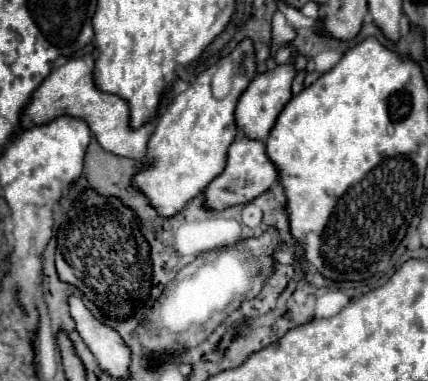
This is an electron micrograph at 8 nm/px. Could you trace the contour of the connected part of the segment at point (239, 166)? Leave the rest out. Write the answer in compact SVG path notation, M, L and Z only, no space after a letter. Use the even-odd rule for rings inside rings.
M240 137L228 149L228 163L226 163L224 171L218 177L214 177L212 183L206 187L208 207L210 209L226 209L236 203L250 203L254 197L268 191L276 179L278 179L278 169L268 159L264 141Z

